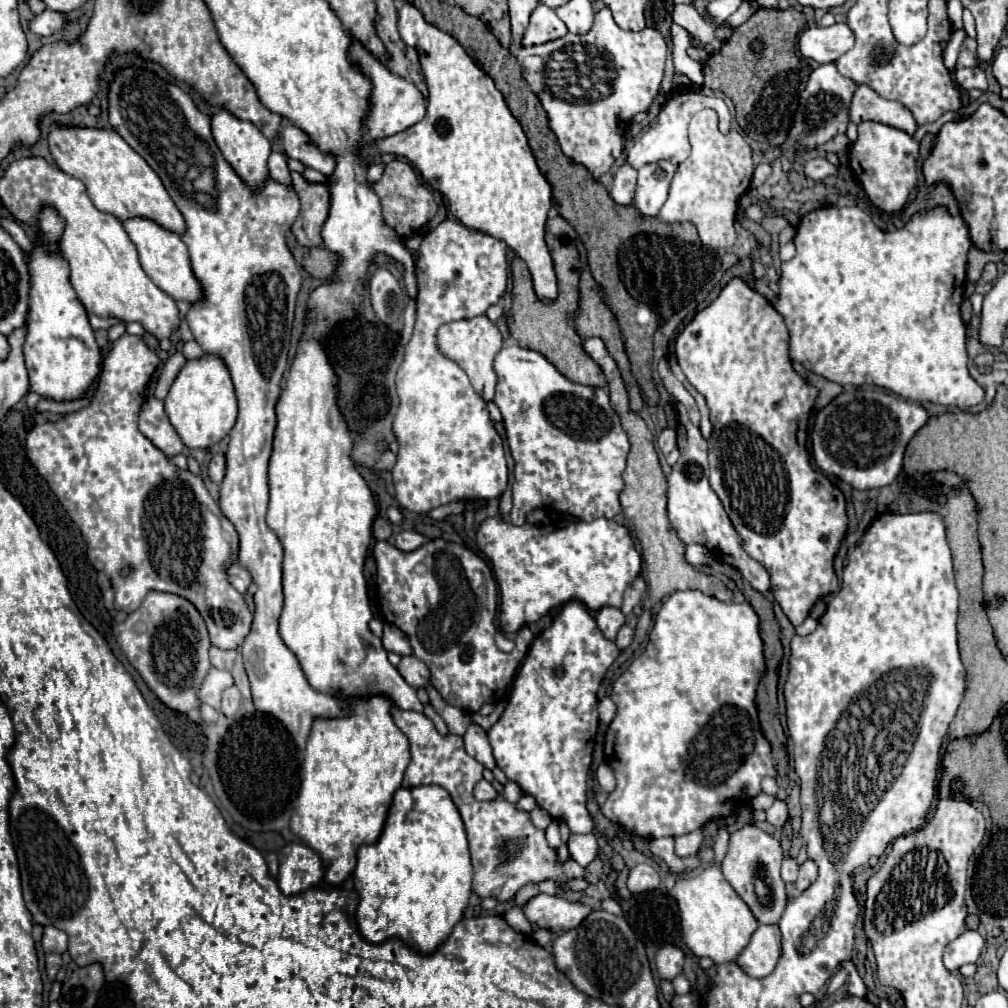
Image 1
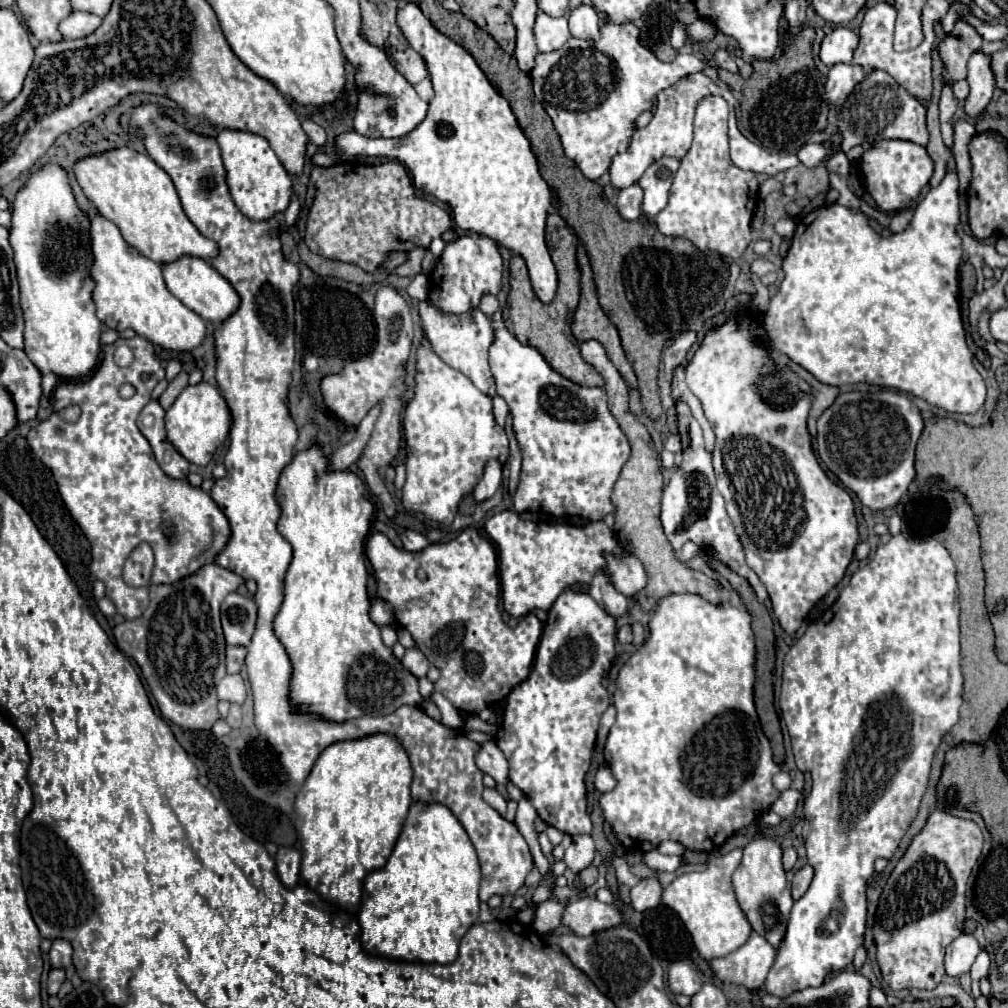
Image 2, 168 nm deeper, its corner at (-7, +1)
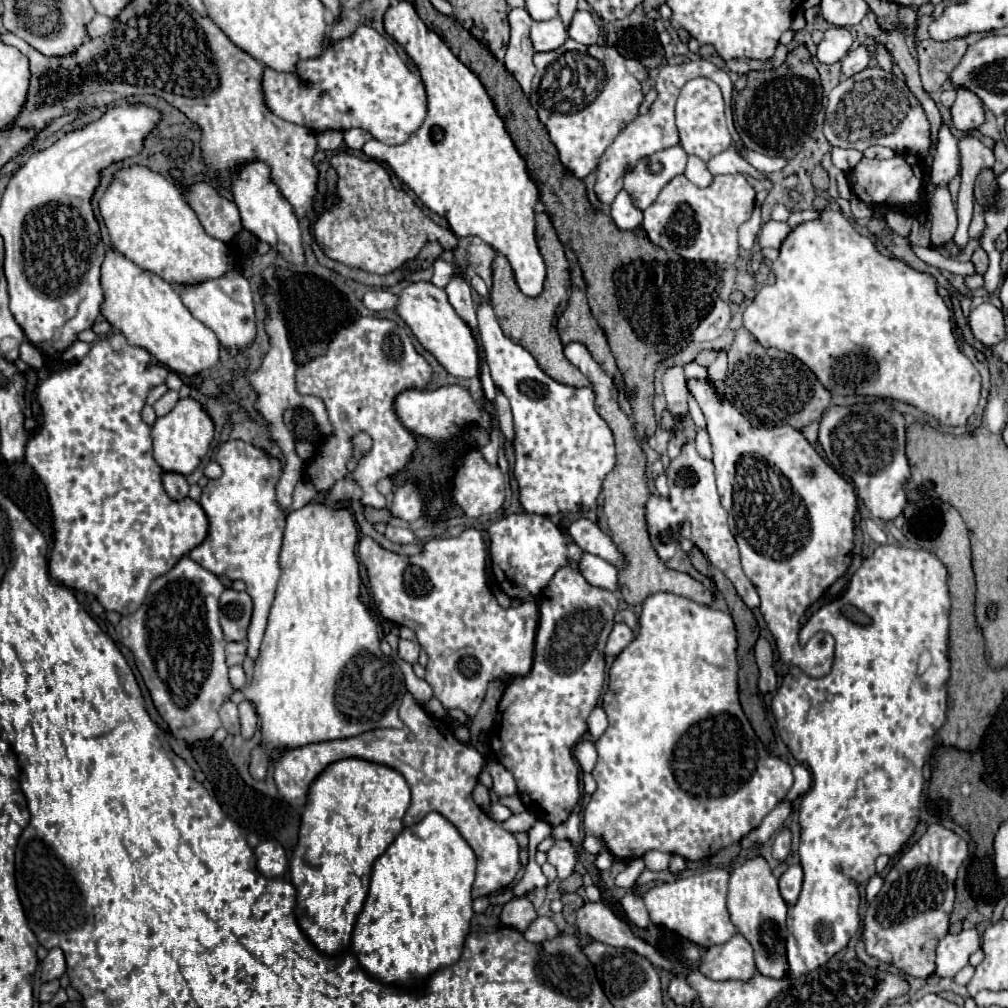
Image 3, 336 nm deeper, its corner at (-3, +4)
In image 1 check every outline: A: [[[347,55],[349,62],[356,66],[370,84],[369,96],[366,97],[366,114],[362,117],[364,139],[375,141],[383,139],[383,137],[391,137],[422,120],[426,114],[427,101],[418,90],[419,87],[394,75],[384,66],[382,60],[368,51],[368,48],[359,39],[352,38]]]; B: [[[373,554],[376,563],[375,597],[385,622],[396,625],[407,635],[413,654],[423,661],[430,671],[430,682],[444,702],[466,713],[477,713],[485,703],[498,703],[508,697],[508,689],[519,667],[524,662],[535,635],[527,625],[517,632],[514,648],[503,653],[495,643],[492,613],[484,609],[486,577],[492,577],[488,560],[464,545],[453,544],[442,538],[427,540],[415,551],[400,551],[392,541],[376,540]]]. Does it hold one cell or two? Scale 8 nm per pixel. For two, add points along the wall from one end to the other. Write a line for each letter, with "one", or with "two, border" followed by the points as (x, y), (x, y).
A: one
B: one

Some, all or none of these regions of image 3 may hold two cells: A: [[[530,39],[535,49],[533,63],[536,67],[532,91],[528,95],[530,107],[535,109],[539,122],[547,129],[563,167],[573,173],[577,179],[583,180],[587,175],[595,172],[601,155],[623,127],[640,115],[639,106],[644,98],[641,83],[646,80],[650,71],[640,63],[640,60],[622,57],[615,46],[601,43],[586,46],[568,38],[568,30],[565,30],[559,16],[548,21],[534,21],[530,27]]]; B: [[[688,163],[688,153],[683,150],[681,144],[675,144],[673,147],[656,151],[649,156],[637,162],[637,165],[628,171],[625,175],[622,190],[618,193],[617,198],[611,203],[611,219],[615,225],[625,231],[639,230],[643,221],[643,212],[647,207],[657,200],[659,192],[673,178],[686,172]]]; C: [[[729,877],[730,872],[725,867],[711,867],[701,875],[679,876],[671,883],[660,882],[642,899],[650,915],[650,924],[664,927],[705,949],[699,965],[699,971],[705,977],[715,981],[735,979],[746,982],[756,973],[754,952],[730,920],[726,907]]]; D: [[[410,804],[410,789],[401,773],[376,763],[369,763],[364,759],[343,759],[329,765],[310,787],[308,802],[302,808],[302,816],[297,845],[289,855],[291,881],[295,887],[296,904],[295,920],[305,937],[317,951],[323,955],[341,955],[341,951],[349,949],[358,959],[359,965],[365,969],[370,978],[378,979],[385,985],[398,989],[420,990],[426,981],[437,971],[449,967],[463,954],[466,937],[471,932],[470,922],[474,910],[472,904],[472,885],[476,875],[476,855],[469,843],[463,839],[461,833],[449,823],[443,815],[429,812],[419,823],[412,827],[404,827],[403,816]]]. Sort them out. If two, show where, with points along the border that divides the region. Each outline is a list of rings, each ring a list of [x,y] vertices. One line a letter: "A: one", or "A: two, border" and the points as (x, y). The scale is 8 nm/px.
A: two, border (568, 38), (552, 50), (535, 52)
B: two, border (622, 190), (631, 201), (641, 212)
C: two, border (737, 932), (724, 942), (711, 945), (705, 949)
D: two, border (404, 827), (372, 864), (368, 890), (350, 933), (349, 948)

